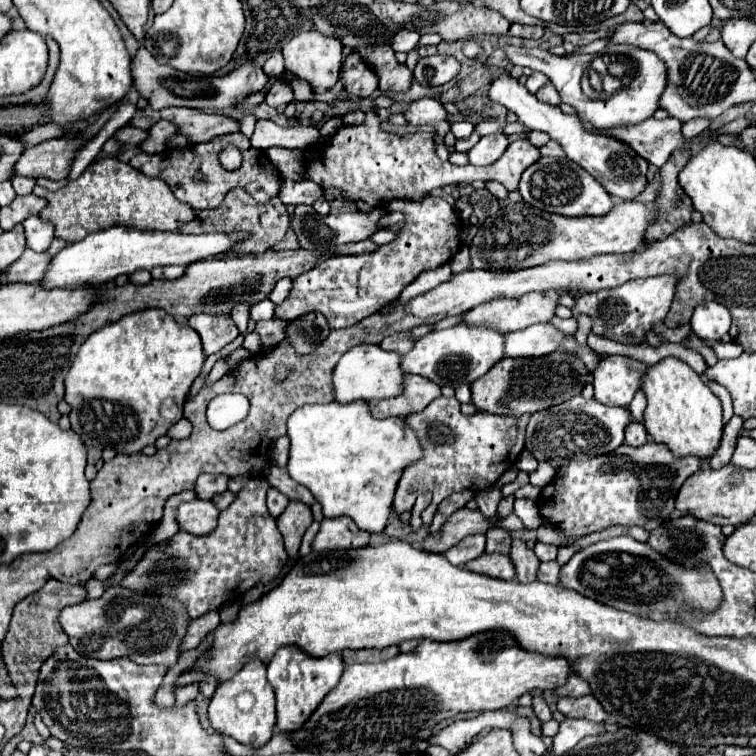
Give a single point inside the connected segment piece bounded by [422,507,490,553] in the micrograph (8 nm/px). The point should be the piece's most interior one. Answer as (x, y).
(465, 521)

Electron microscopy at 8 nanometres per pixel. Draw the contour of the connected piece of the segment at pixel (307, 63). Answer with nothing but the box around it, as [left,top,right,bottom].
[282,29,342,95]

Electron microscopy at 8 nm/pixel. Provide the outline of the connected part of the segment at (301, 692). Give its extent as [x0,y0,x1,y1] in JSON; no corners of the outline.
[268,647,344,733]

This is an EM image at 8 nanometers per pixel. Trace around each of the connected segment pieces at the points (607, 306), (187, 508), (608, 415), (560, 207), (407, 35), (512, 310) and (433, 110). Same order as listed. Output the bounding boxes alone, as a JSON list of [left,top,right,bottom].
[[572,275,678,339],[176,499,220,535],[526,395,632,469],[520,157,614,217],[392,29,420,51],[464,291,566,333],[402,99,450,137]]

